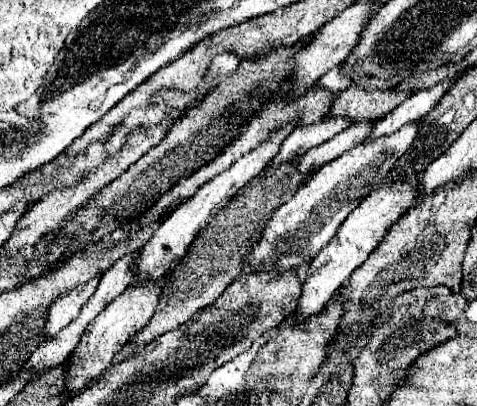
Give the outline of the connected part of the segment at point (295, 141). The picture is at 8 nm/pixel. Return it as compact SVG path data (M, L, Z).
M335 116L335 118L323 118L315 124L309 126L297 126L289 138L281 144L281 150L277 152L277 156L269 162L269 166L277 166L285 160L293 160L293 156L301 156L305 154L309 148L323 144L325 140L333 138L335 134L343 132L345 128L349 128L353 120L345 118L345 116Z

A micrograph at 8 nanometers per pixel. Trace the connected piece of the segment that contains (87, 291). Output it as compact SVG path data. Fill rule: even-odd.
M95 274L89 282L79 284L73 290L63 292L51 306L49 316L47 316L47 324L45 324L45 336L53 338L57 336L57 332L65 326L69 326L69 322L81 312L83 304L93 296L93 292L97 290L97 284L101 280L101 274Z

